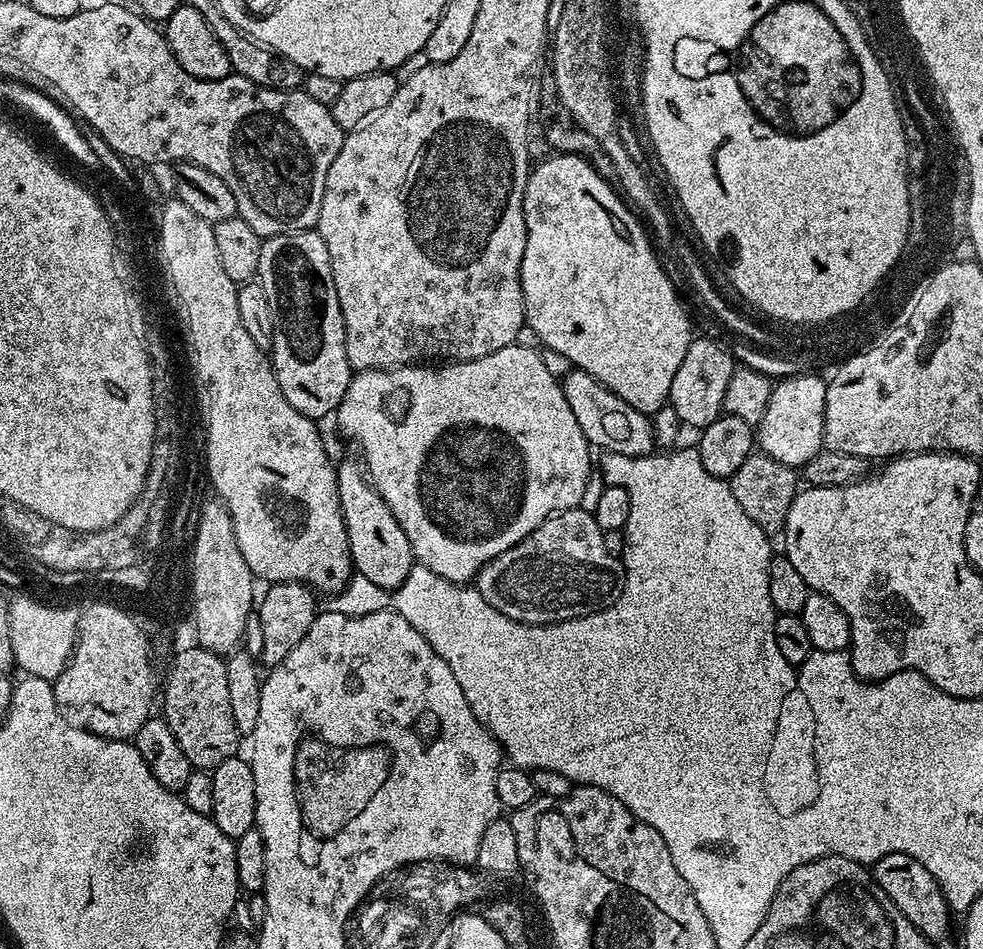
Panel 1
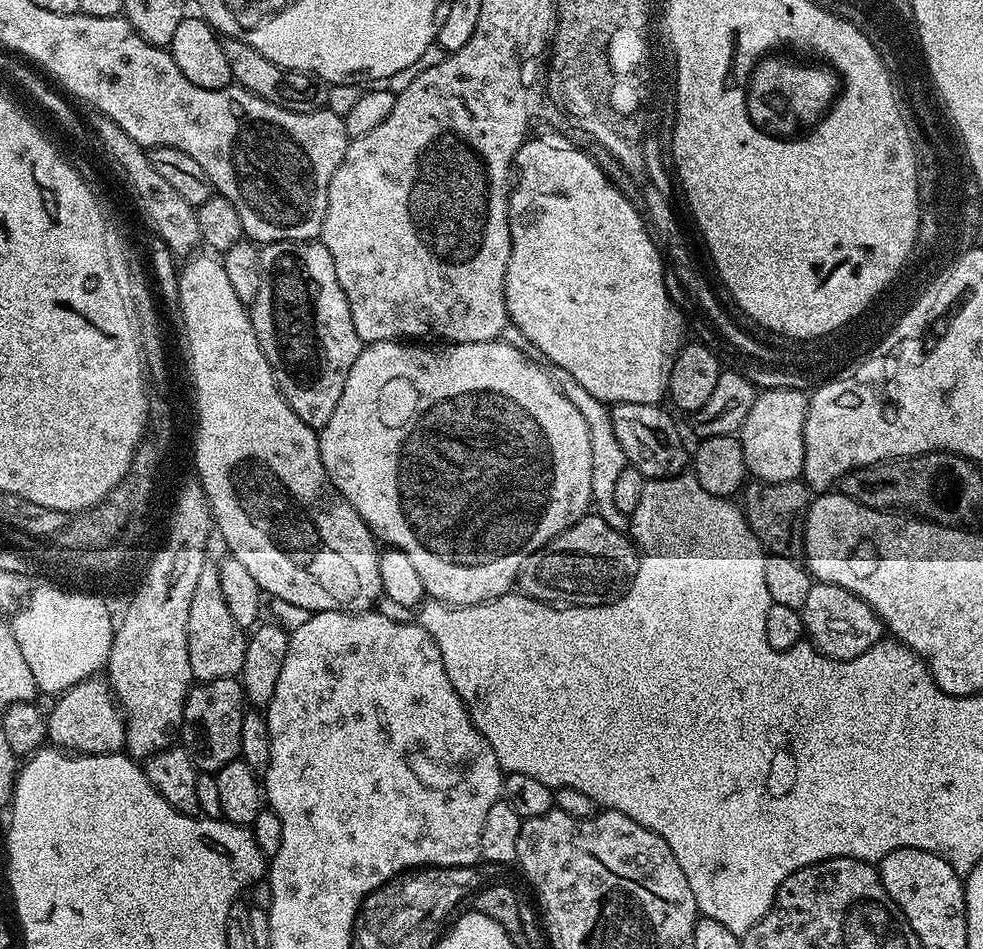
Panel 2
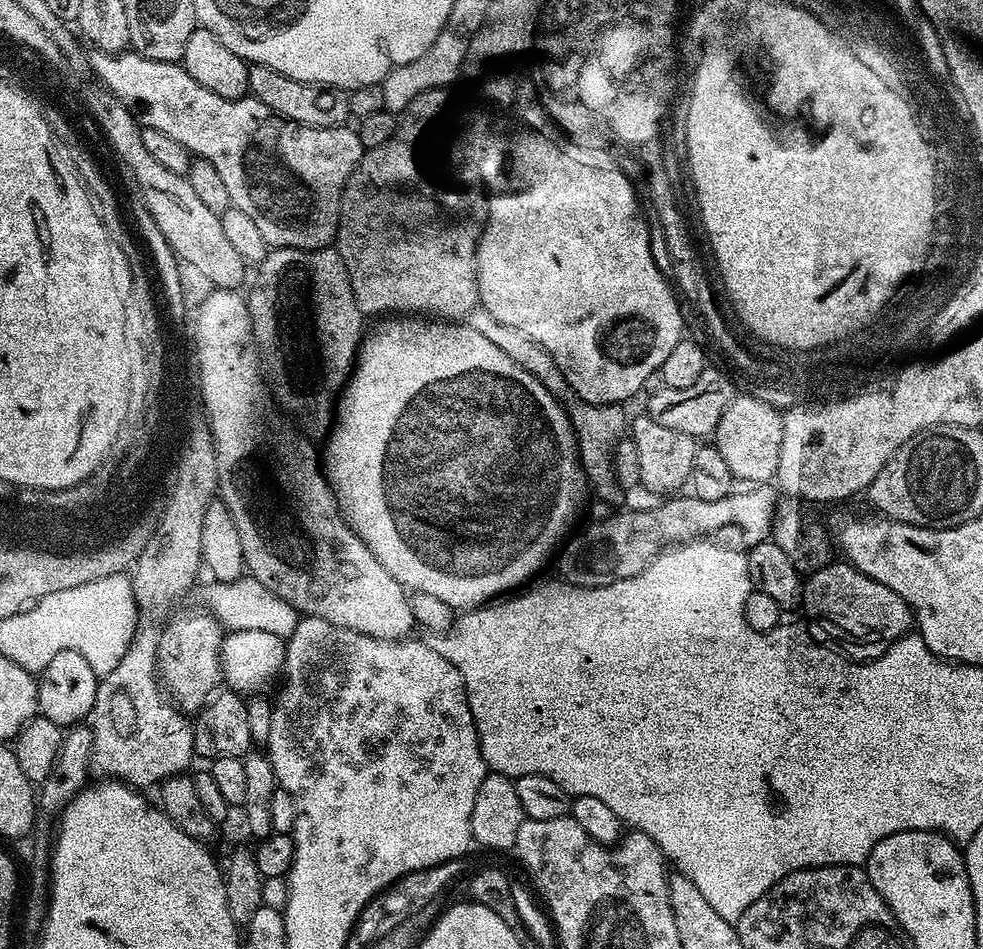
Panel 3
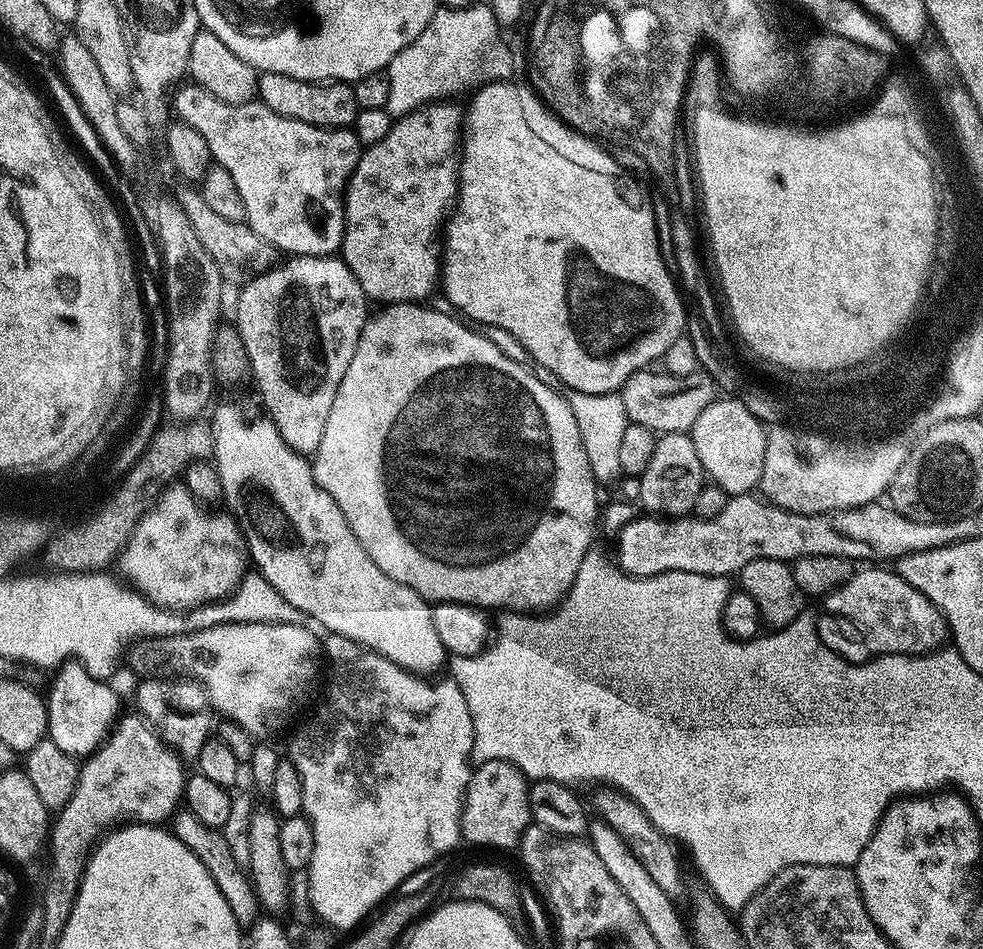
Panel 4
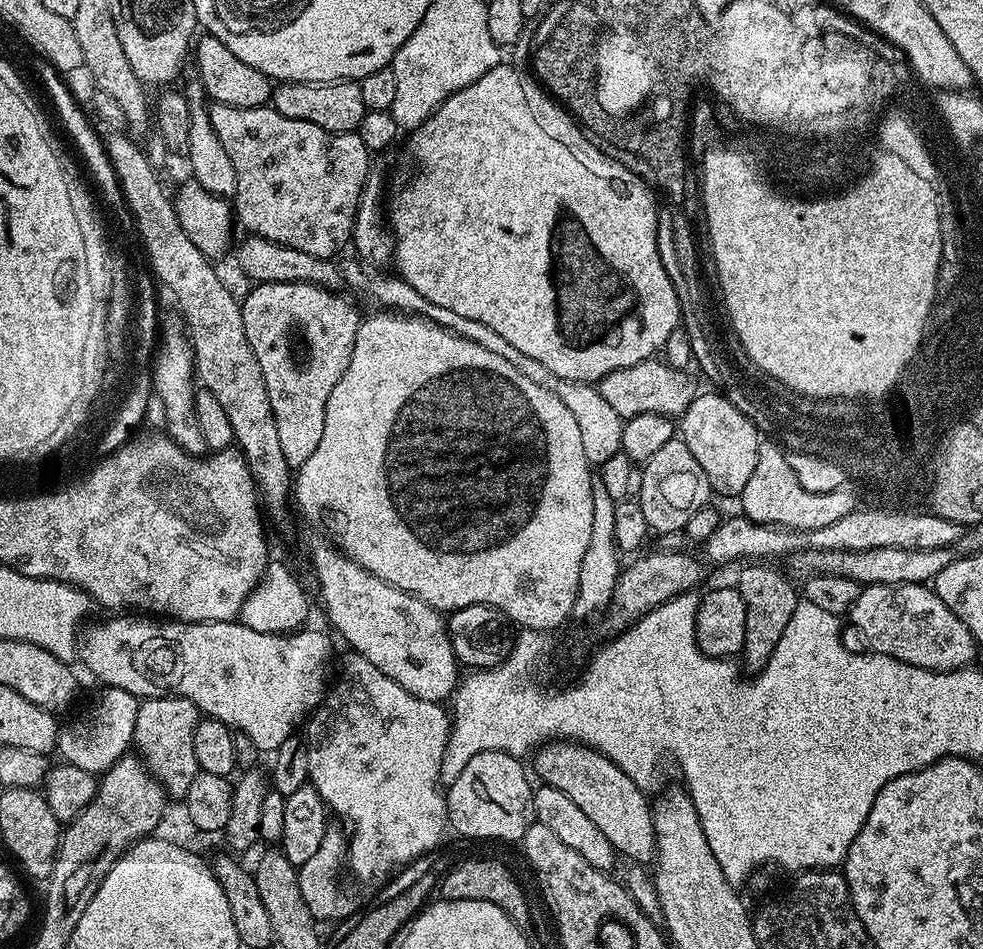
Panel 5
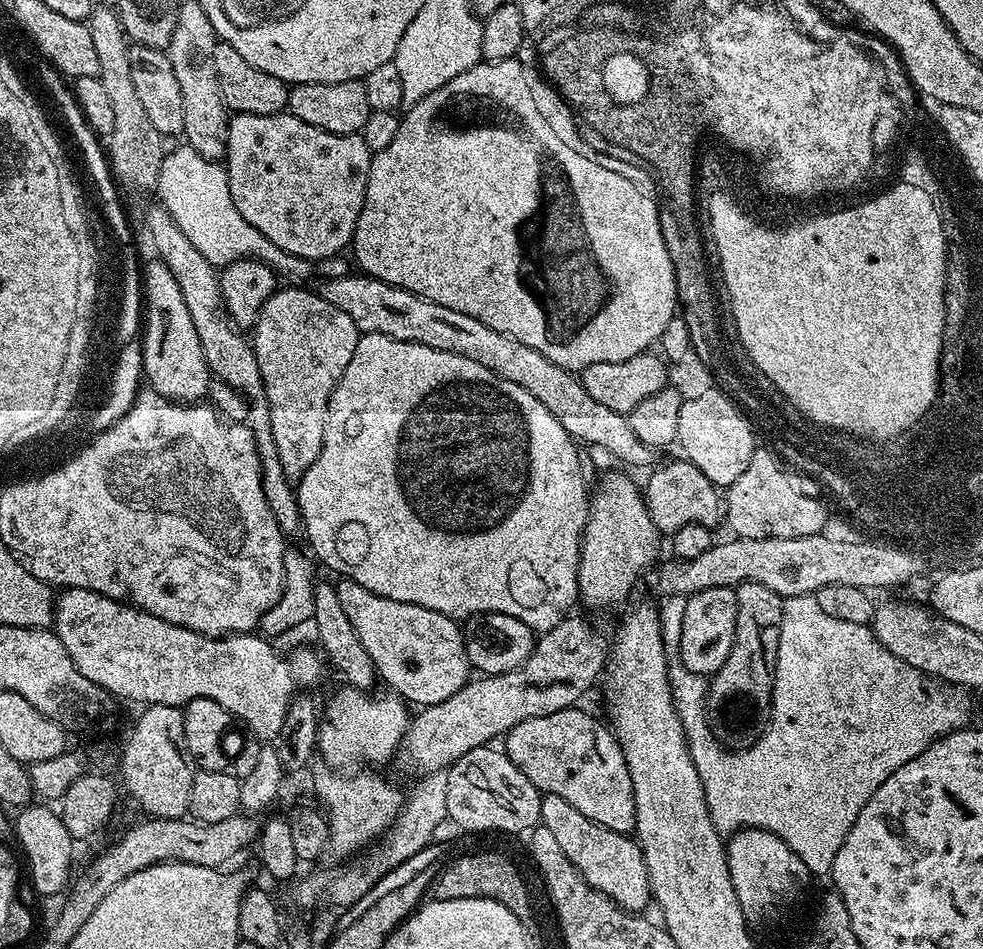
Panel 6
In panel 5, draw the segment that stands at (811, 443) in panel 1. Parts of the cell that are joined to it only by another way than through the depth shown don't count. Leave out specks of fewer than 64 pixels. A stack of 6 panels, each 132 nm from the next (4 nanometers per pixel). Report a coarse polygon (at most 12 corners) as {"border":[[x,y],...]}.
{"border":[[697,394],[678,432],[718,497],[739,497],[762,433],[727,397]]}

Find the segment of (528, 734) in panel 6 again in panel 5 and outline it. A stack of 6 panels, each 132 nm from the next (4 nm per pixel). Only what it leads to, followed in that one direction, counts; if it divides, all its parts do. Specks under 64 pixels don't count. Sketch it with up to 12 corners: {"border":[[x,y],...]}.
{"border":[[541,744],[539,779],[562,790],[621,857],[655,861],[652,804],[610,758]]}

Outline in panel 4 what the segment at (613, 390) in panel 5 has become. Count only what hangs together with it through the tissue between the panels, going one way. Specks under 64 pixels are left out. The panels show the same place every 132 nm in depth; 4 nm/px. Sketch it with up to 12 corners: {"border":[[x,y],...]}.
{"border":[[635,372],[619,391],[629,421],[687,433],[718,387],[711,376]]}

